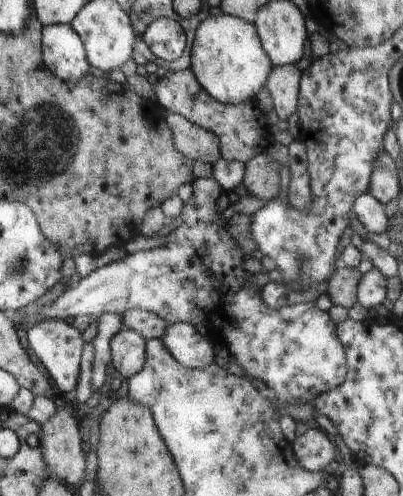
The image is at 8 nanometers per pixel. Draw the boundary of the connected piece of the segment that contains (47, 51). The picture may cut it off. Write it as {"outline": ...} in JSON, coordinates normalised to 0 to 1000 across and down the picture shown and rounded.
{"outline":[[[174,48],[104,54],[104,113],[114,133],[164,167],[199,161],[221,141],[206,87]]]}

